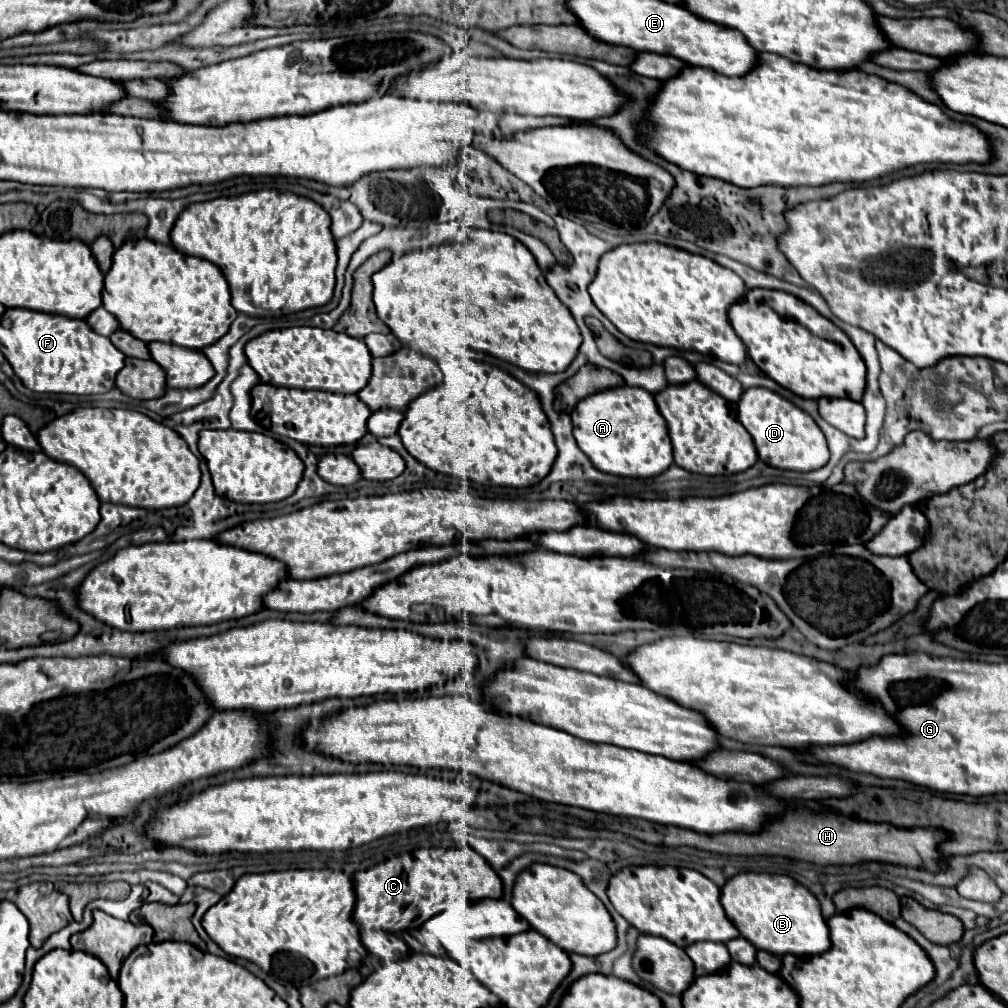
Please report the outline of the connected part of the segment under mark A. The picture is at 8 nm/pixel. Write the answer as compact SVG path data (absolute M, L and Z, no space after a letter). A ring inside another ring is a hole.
M616 387L594 393L572 411L574 439L592 465L604 473L622 477L654 477L672 465L672 443L652 401L652 393L640 387Z

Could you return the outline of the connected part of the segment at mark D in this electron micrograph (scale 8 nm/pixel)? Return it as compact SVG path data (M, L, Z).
M746 389L738 401L738 419L750 433L758 457L772 467L788 471L816 471L828 463L830 453L826 437L816 421L806 411L770 389Z

